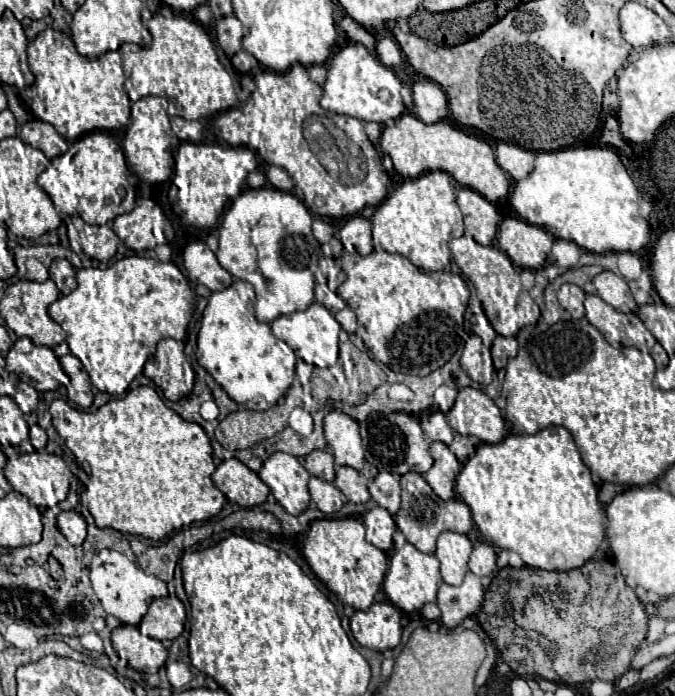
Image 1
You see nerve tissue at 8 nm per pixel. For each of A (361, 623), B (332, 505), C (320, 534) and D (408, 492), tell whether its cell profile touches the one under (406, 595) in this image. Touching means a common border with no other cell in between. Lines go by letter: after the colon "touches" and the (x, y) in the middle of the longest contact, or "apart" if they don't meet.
A: touches (394, 605)
B: apart
C: touches (386, 570)
D: touches (418, 549)

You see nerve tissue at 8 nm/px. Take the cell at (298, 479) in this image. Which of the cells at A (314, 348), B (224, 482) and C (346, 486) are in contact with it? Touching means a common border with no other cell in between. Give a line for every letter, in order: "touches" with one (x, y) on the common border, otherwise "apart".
A: apart
B: touches (263, 481)
C: apart

